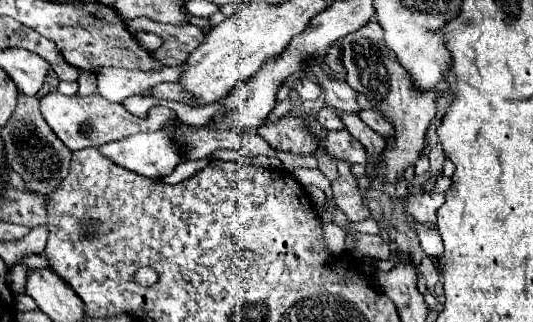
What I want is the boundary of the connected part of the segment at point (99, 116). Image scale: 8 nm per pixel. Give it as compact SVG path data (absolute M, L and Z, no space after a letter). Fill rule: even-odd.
M59 92L41 98L41 114L45 116L49 128L53 128L55 136L61 142L65 142L65 146L71 152L77 152L81 148L99 148L101 144L115 142L125 136L152 133L165 126L169 120L176 118L175 111L166 106L153 106L148 111L147 118L137 118L131 112L127 112L121 104L113 104L99 94L79 98L79 96L63 96Z

